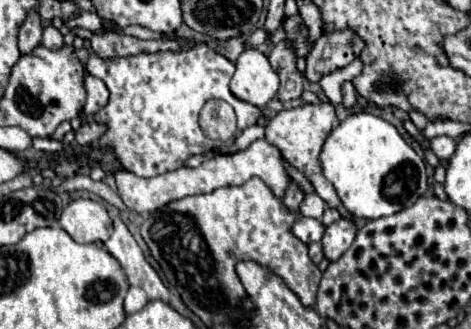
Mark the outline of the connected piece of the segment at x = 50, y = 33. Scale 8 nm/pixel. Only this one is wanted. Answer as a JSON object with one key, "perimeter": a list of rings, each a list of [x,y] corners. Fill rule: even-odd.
{"perimeter":[[[48,24],[48,26],[44,28],[44,32],[42,32],[42,46],[56,50],[56,48],[62,48],[62,44],[64,44],[62,34],[60,34],[52,24]]]}

